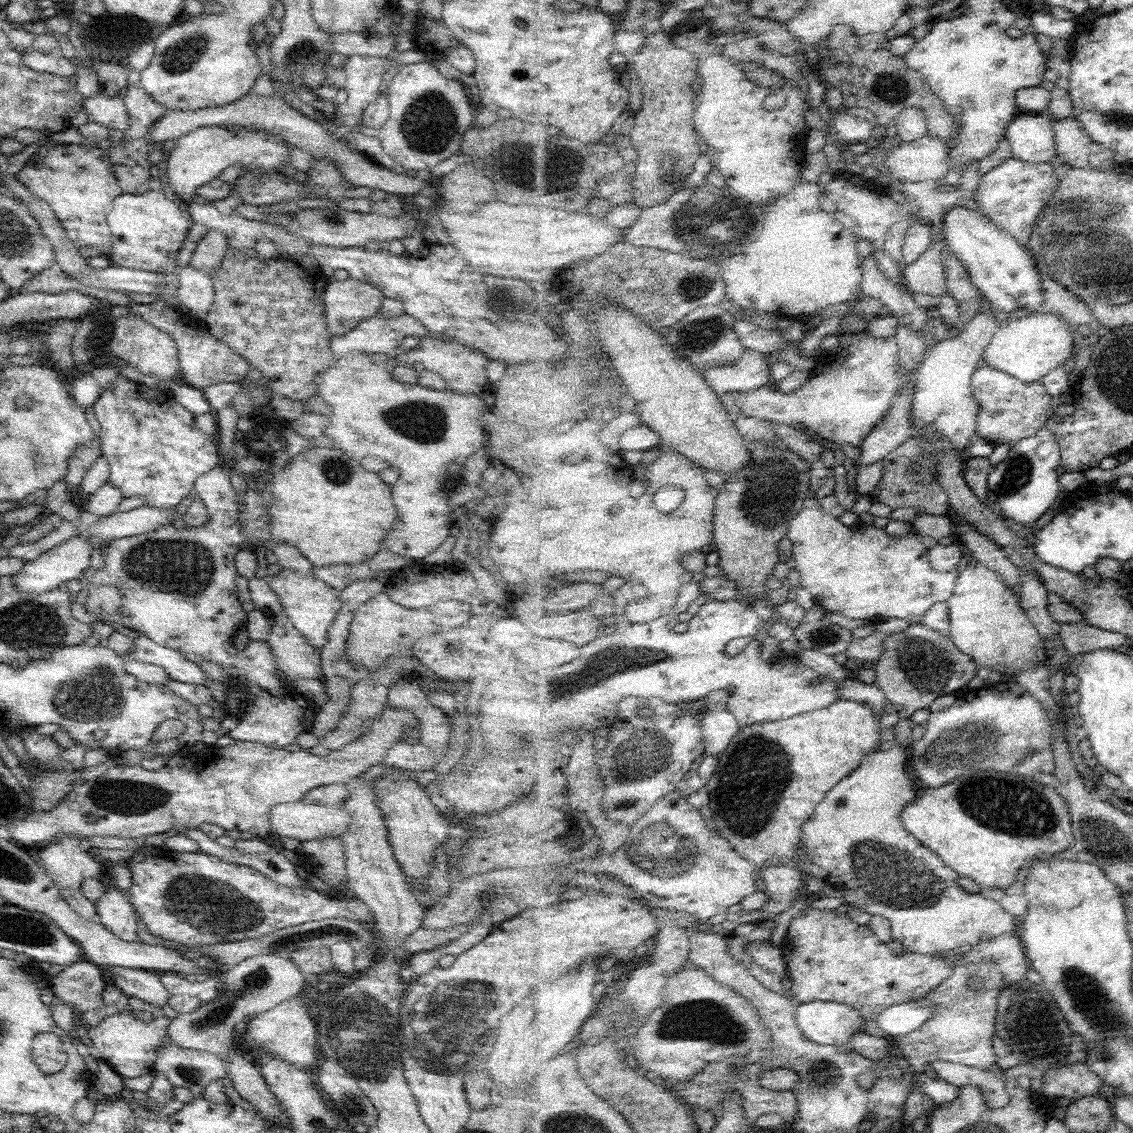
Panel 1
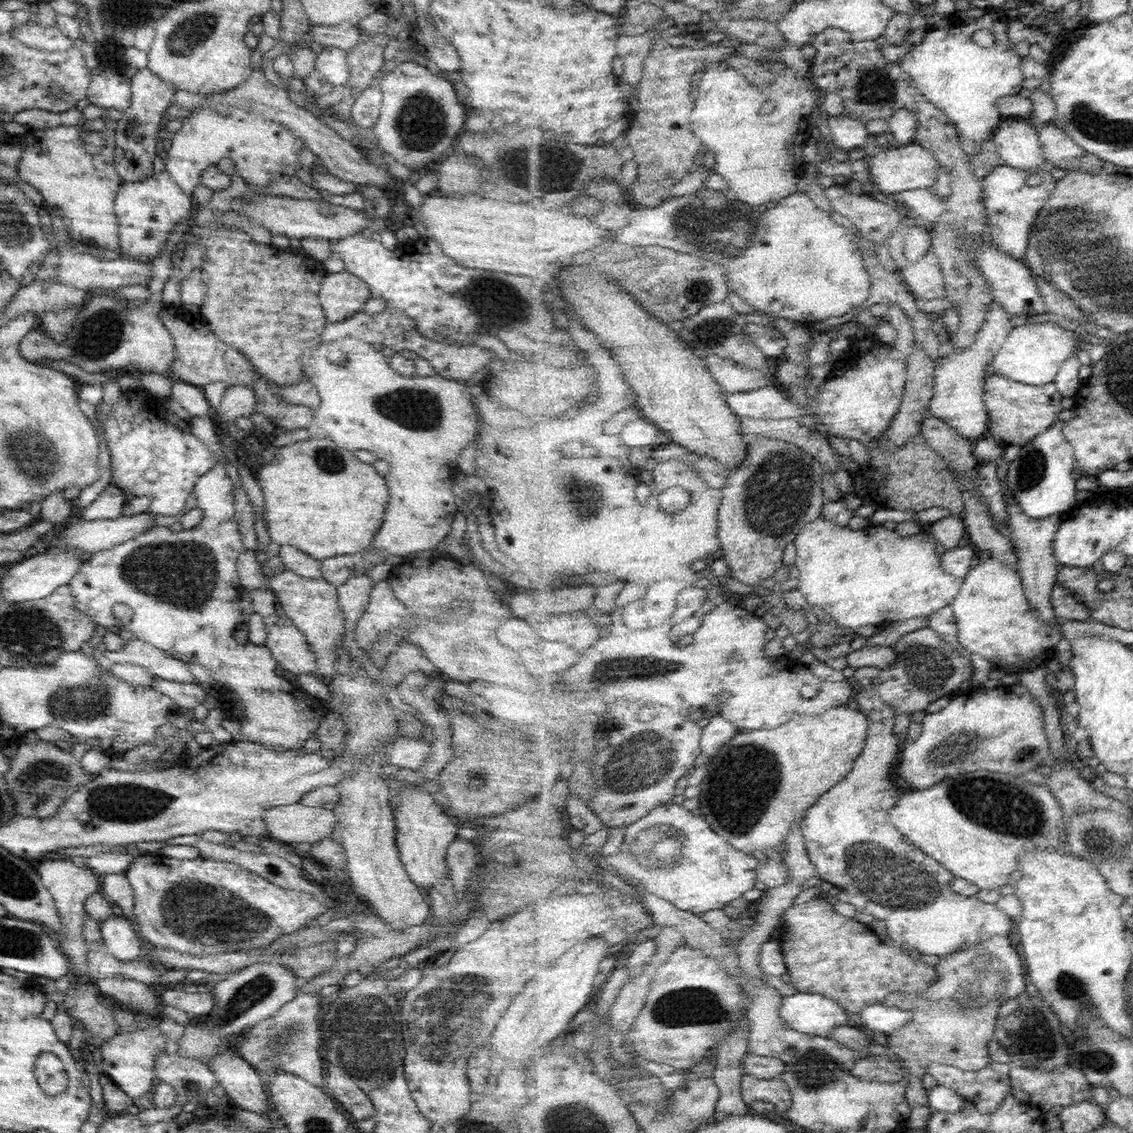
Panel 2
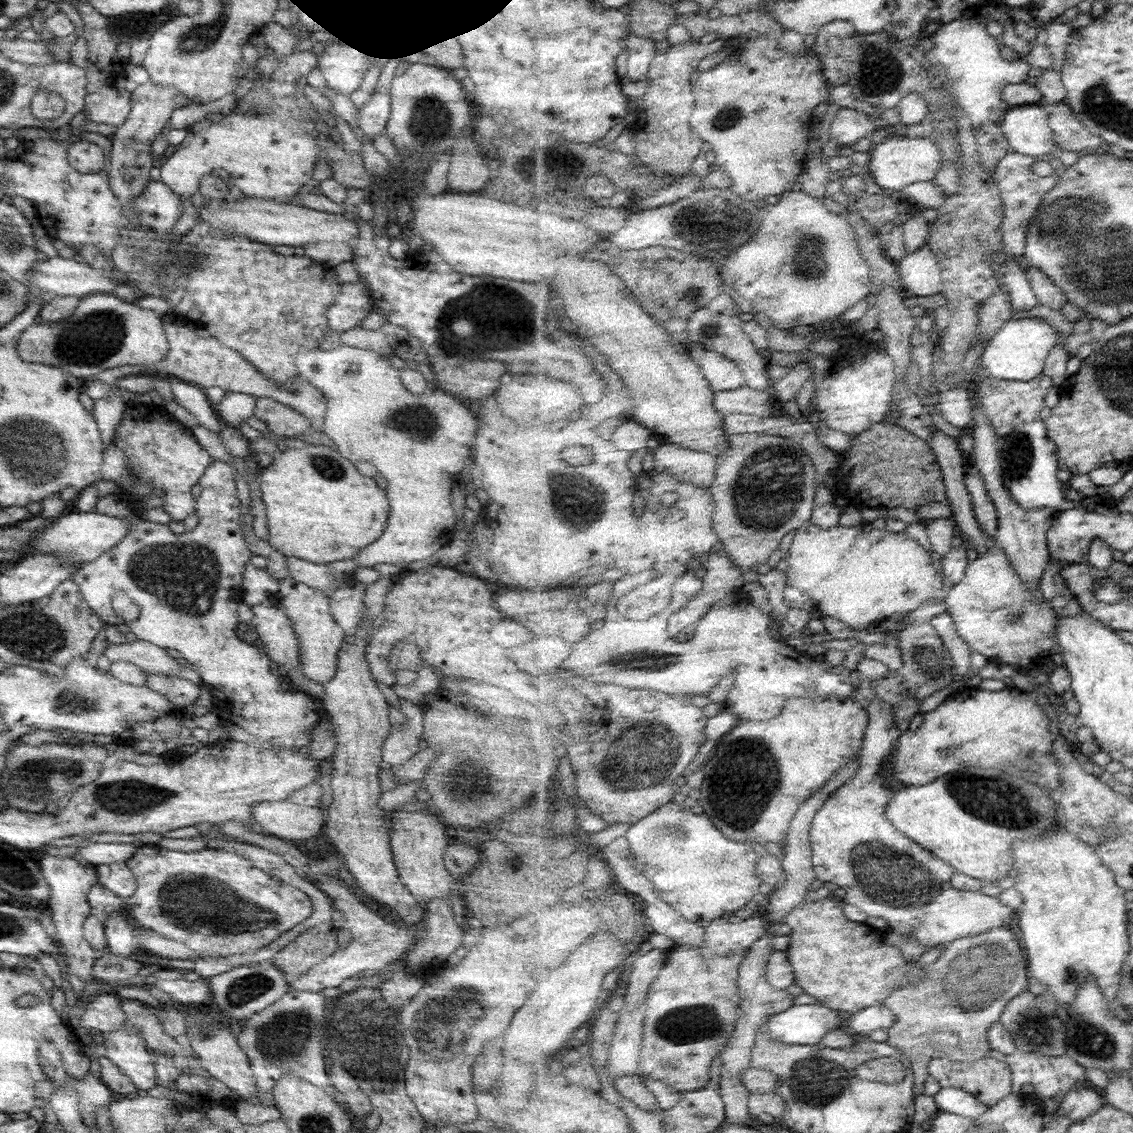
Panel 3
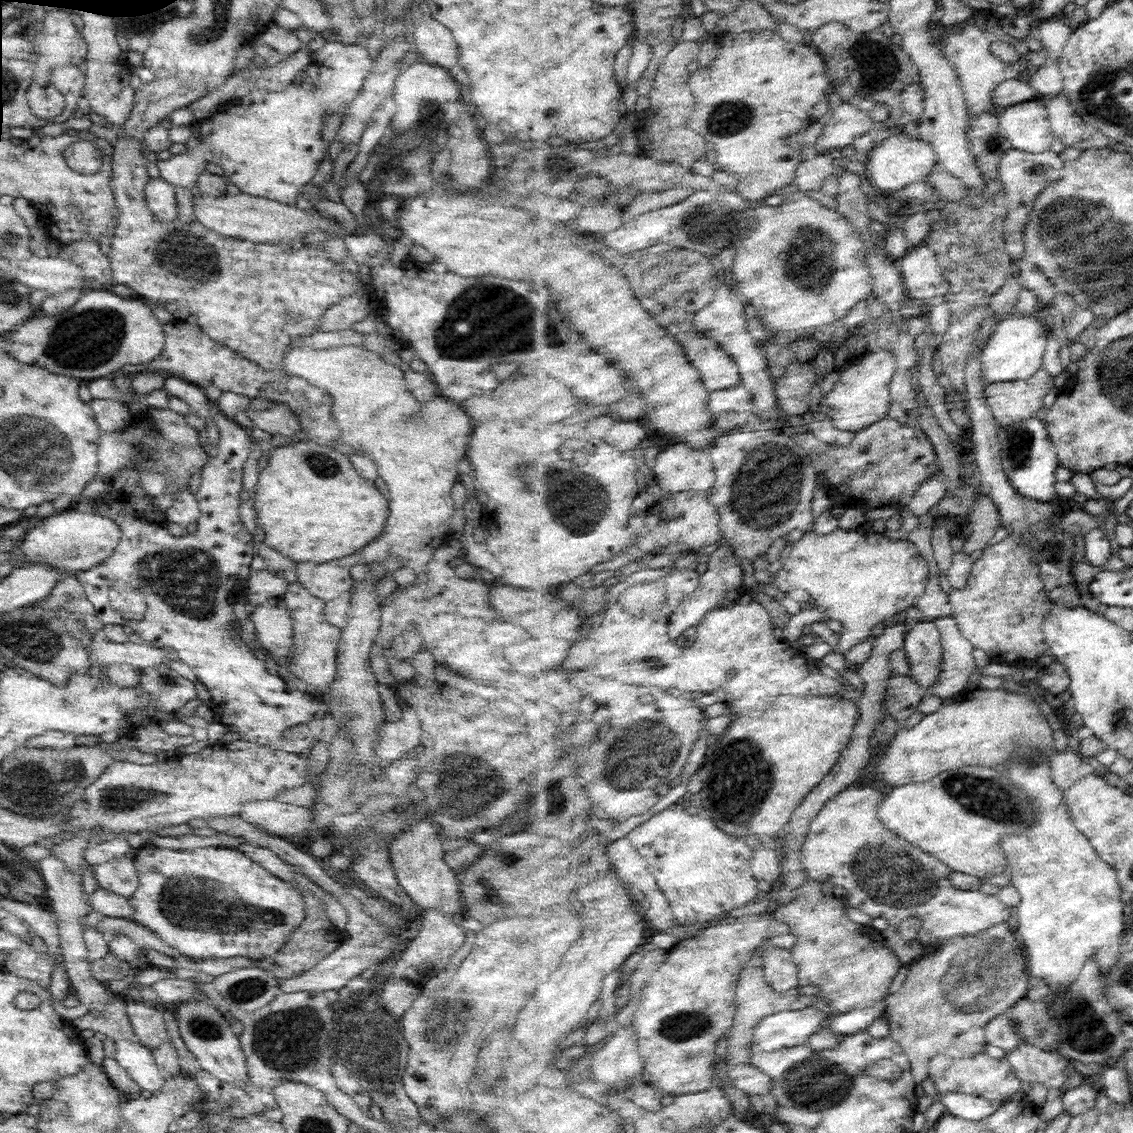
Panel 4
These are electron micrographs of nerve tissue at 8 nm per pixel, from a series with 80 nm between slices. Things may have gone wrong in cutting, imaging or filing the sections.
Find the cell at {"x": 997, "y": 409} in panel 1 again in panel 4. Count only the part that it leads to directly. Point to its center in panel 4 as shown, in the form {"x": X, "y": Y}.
{"x": 1010, "y": 402}

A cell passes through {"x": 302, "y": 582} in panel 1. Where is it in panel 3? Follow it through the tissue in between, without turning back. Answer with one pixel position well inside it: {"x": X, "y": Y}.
{"x": 319, "y": 638}

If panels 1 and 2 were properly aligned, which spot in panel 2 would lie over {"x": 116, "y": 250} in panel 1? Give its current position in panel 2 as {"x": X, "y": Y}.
{"x": 119, "y": 241}

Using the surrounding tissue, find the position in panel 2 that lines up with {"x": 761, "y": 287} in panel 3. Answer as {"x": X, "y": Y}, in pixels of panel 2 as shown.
{"x": 767, "y": 289}

